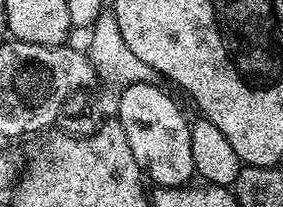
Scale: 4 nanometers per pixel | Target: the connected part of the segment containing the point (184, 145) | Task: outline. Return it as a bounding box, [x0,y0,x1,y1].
[116,83,194,187]

